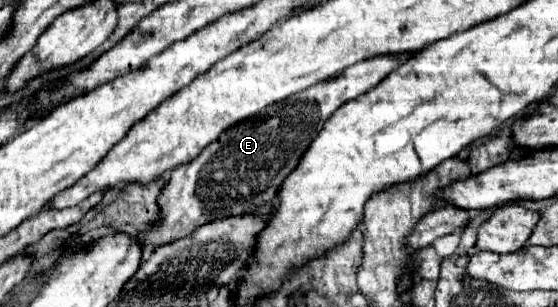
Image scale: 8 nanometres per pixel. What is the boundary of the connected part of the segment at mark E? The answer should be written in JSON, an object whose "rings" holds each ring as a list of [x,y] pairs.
{"rings":[[[376,56],[346,68],[342,76],[314,84],[298,94],[294,102],[274,104],[264,112],[228,128],[214,144],[208,144],[198,158],[182,168],[174,168],[170,182],[162,190],[158,202],[162,206],[162,224],[154,226],[142,242],[160,246],[178,238],[190,236],[198,226],[214,222],[224,216],[238,216],[270,204],[284,178],[294,172],[302,154],[322,130],[324,122],[346,102],[366,94],[378,86],[394,68],[404,64],[408,56],[396,62],[392,56]]]}

